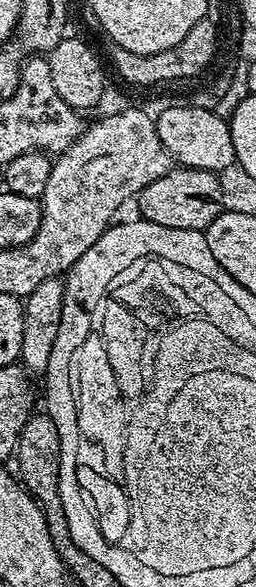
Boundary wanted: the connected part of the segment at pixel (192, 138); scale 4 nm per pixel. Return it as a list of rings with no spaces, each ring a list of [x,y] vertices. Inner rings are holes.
[[[190,104],[171,106],[157,114],[155,127],[157,136],[161,136],[161,144],[165,144],[172,159],[180,167],[224,172],[223,170],[236,165],[233,136],[228,119],[217,116],[214,110],[197,108]]]

